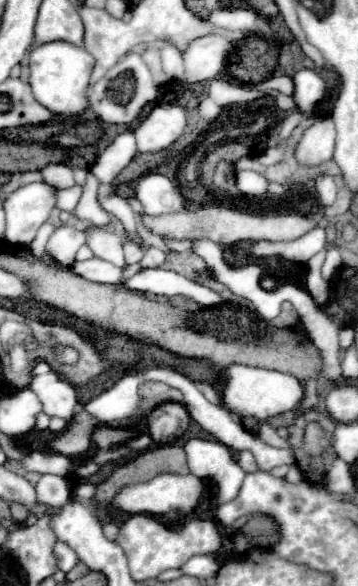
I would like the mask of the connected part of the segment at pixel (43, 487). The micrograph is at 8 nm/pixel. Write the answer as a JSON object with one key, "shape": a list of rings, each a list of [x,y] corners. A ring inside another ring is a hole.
{"shape":[[[41,475],[35,489],[37,489],[37,499],[53,507],[59,507],[71,499],[71,485],[65,477],[59,475]]]}

